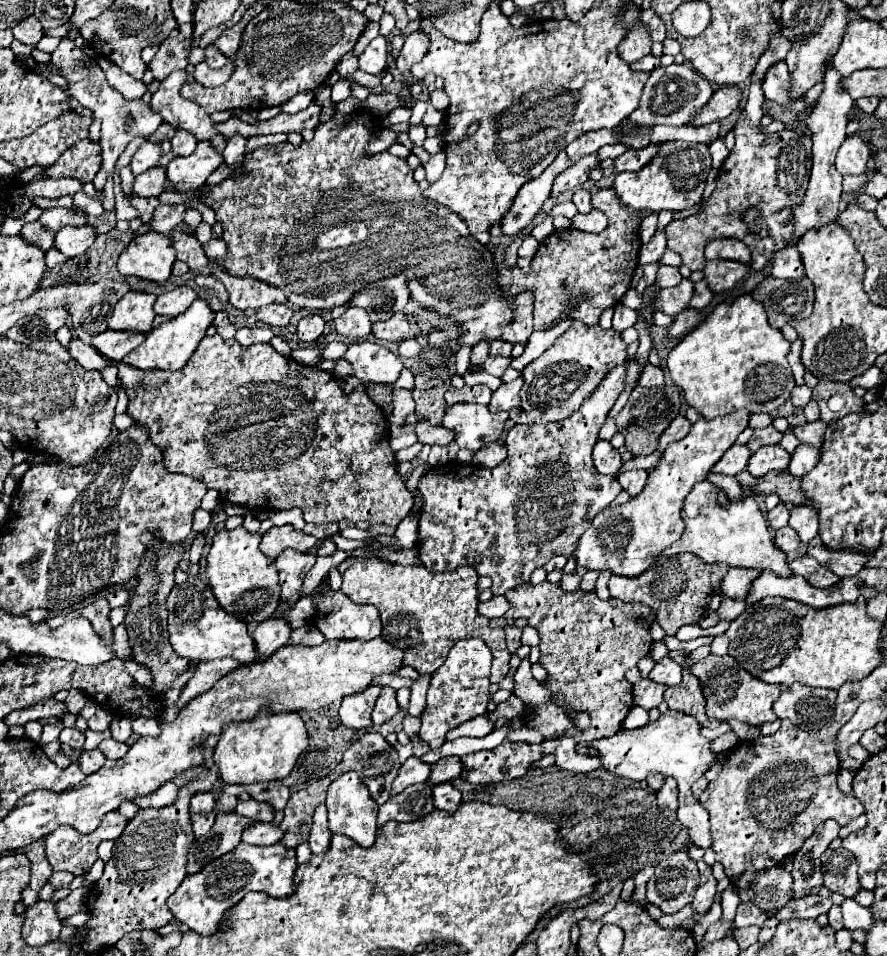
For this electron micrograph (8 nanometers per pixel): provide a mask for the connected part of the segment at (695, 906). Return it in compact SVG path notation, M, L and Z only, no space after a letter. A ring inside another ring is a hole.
M700 860L698 870L700 870L700 888L696 890L696 896L692 900L692 910L696 914L692 916L694 924L698 924L702 916L710 910L710 906L714 904L714 896L716 896L716 878L712 876L712 868Z

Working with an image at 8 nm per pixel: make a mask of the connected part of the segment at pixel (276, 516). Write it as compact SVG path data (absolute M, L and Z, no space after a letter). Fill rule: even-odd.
M292 508L288 512L270 512L268 516L274 524L292 524L296 530L302 530L306 526L300 508Z

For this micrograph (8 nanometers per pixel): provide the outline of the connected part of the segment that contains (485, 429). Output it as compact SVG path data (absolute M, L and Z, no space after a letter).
M456 404L444 414L444 428L456 432L456 444L468 450L480 450L490 442L498 442L504 432L508 412L492 414L482 404Z

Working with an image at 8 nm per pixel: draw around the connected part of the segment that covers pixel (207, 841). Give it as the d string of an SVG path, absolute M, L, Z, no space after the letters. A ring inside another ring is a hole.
M236 812L216 814L212 832L208 836L196 838L192 844L192 850L188 854L188 874L196 874L200 868L204 868L204 864L234 850L248 824L252 824L252 820Z

